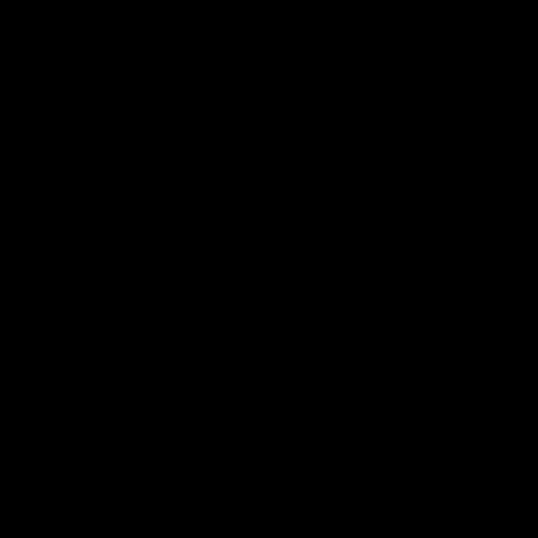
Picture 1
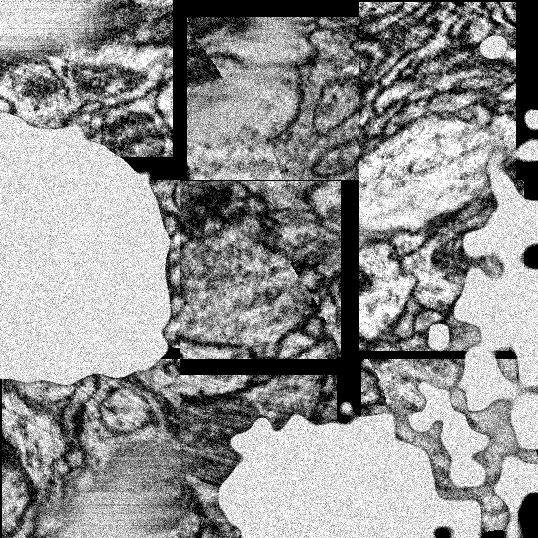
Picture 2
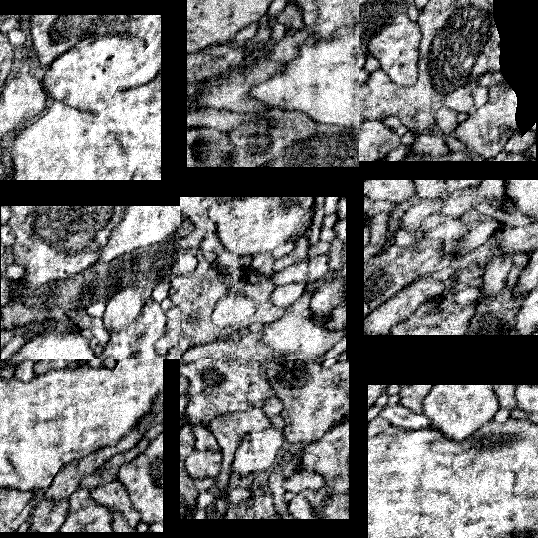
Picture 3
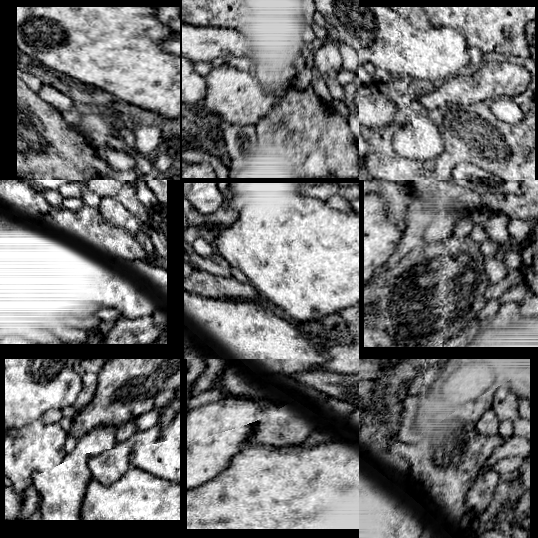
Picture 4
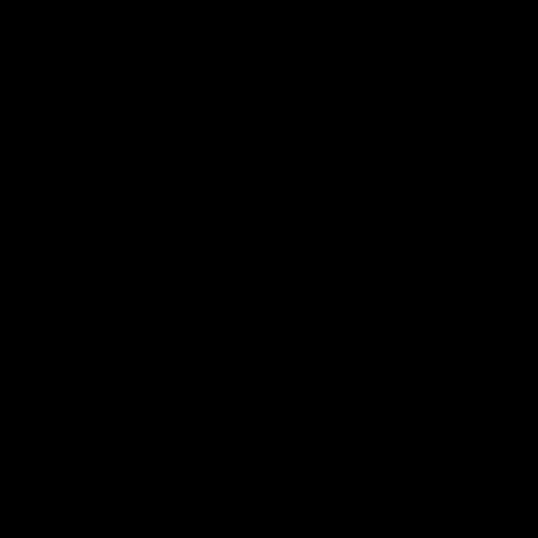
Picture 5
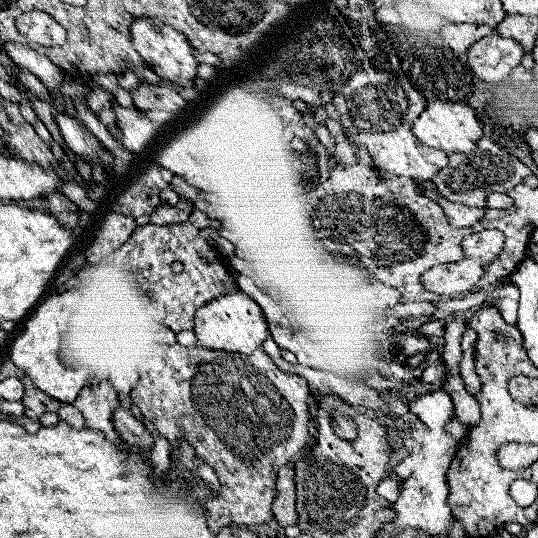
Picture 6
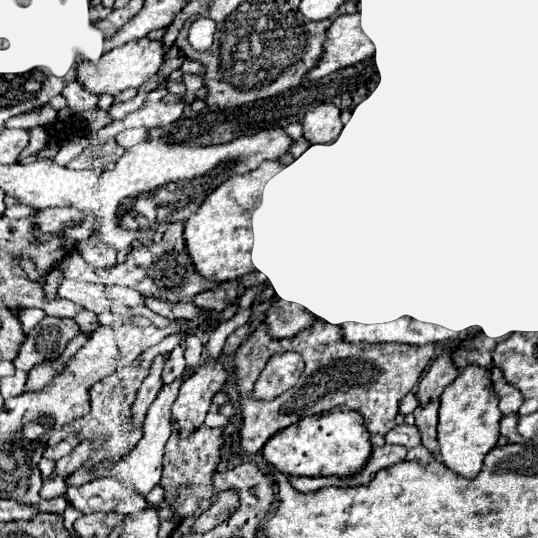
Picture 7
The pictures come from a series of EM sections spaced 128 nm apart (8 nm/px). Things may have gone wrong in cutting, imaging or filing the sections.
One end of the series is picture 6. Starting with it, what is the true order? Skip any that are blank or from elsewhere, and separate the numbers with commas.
6, 2, 7, 3, 4

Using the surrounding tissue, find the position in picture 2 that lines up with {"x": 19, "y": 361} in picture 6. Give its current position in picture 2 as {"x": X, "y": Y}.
{"x": 406, "y": 286}

